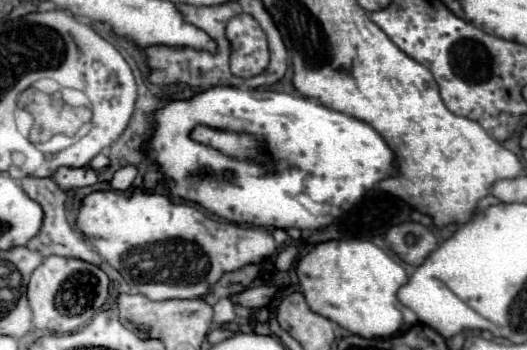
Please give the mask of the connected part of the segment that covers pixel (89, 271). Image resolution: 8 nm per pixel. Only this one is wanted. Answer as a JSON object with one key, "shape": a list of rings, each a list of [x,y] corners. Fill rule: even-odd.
{"shape":[[[46,257],[30,277],[28,303],[34,315],[34,327],[52,333],[70,333],[82,327],[108,299],[108,275],[88,261],[72,257]]]}

